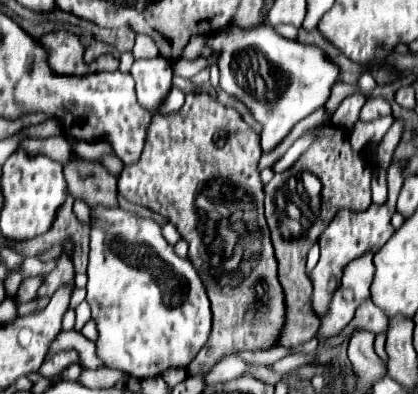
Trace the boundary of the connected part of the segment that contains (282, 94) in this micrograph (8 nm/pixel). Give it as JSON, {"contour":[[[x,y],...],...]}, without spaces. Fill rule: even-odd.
{"contour":[[[267,24],[251,30],[223,28],[207,38],[207,46],[217,54],[219,86],[227,94],[239,98],[253,112],[255,120],[263,126],[263,132],[261,132],[263,152],[273,150],[301,118],[321,108],[327,102],[329,90],[339,76],[339,68],[333,62],[329,62],[319,48],[307,46],[303,42],[287,40]],[[251,50],[261,52],[263,58],[269,62],[269,66],[273,68],[271,72],[275,76],[277,88],[271,88],[271,86],[253,88],[255,86],[253,76],[257,76],[257,72],[251,68],[251,58],[249,58]]]}

